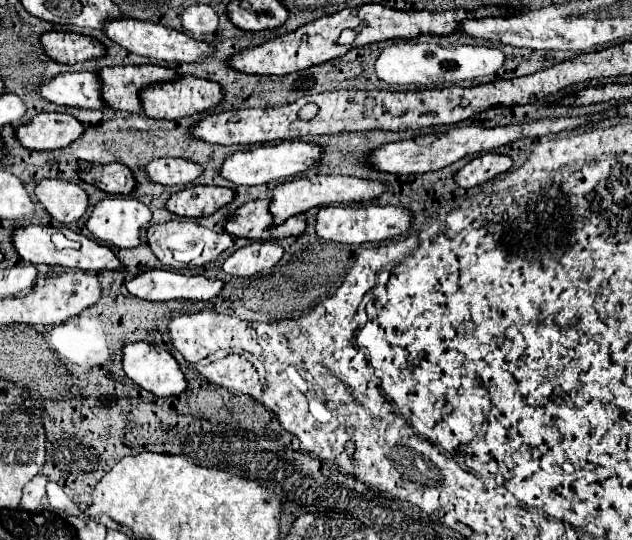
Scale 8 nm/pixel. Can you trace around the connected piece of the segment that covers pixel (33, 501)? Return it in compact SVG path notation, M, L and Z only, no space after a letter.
M35 475L25 487L23 487L23 497L19 503L19 509L27 511L27 513L37 513L39 511L39 503L45 495L45 483L49 481L49 477L45 475Z

